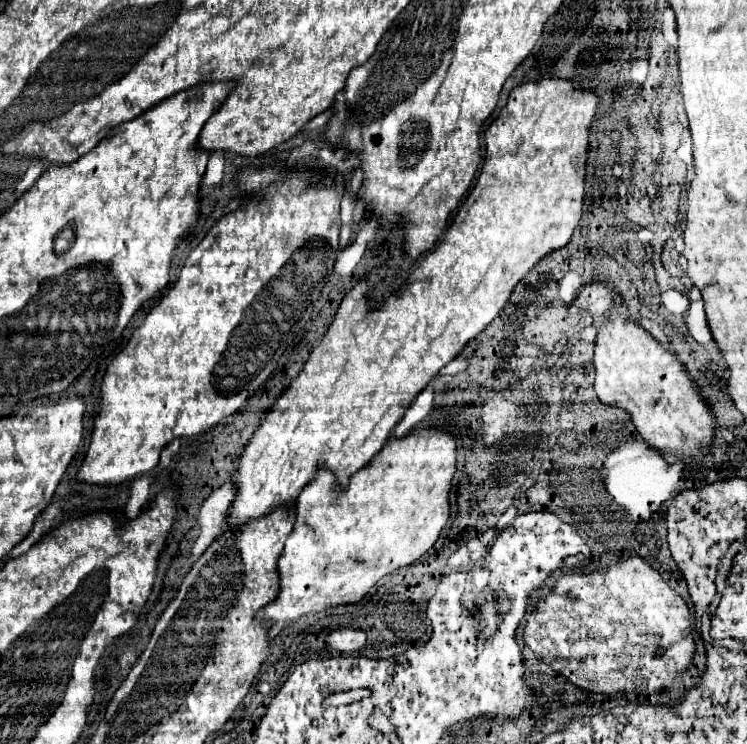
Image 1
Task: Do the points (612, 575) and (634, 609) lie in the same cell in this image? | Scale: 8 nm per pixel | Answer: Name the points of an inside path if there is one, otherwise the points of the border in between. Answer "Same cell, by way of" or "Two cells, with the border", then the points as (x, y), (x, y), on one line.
Same cell, by way of (622, 593)

